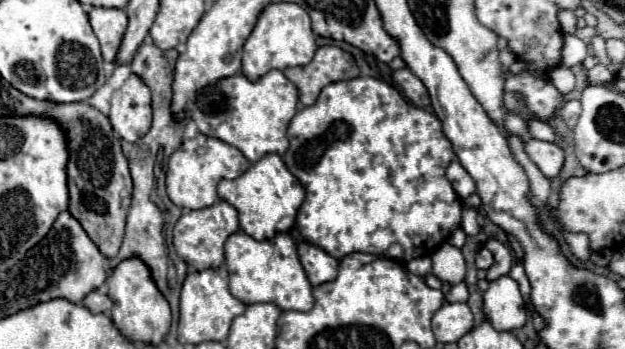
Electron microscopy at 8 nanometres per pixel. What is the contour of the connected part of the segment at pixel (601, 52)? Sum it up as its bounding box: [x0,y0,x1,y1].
[591,35,609,65]

